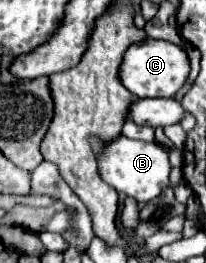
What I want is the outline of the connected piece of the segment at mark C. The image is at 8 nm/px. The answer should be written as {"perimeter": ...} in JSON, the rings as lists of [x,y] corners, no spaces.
{"perimeter":[[[146,39],[140,41],[124,53],[124,61],[120,63],[120,83],[134,95],[134,97],[172,97],[186,81],[190,73],[190,61],[188,55],[174,43],[158,41],[158,39]]]}

